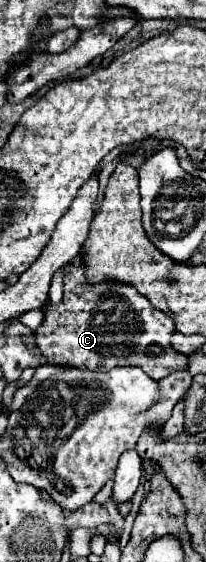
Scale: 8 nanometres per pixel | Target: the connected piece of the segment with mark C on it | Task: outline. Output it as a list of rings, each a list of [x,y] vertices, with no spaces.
[[[64,266],[64,298],[60,304],[46,304],[42,308],[44,322],[36,328],[36,346],[48,364],[70,366],[82,370],[108,372],[116,366],[140,366],[152,380],[166,378],[176,370],[186,370],[188,356],[178,354],[170,346],[174,334],[174,322],[164,312],[152,308],[152,304],[138,294],[130,284],[120,282],[100,282],[88,284],[84,278],[84,266]]]

